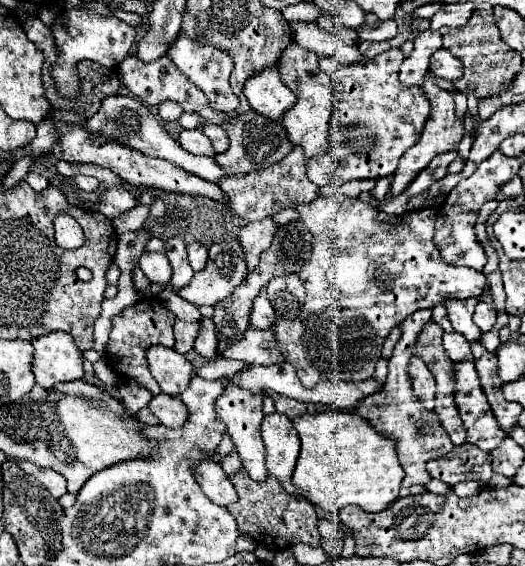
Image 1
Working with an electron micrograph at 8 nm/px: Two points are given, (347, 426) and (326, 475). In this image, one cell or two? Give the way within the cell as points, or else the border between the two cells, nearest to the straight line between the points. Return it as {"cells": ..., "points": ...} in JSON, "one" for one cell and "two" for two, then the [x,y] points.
{"cells":"one","points":[[346,456]]}

